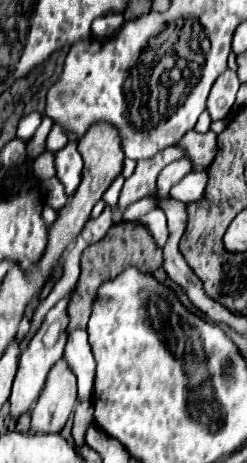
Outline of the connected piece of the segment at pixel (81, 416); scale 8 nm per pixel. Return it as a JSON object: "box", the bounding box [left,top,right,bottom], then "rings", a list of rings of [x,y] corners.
{"box":[71,402,93,444],"rings":[[[79,402],[77,408],[75,408],[75,414],[73,414],[73,428],[71,428],[75,444],[85,444],[85,430],[91,424],[93,424],[91,402]]]}

